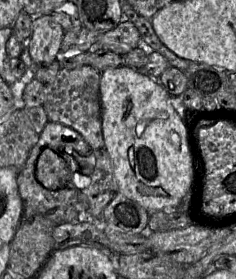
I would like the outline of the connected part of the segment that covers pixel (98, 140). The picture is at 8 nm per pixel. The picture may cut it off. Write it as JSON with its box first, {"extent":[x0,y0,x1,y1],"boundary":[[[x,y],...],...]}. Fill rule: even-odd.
{"extent":[44,65,104,150],"boundary":[[[91,65],[61,68],[56,78],[46,83],[44,107],[49,121],[71,127],[81,134],[92,150],[104,148],[100,102],[101,71]]]}

